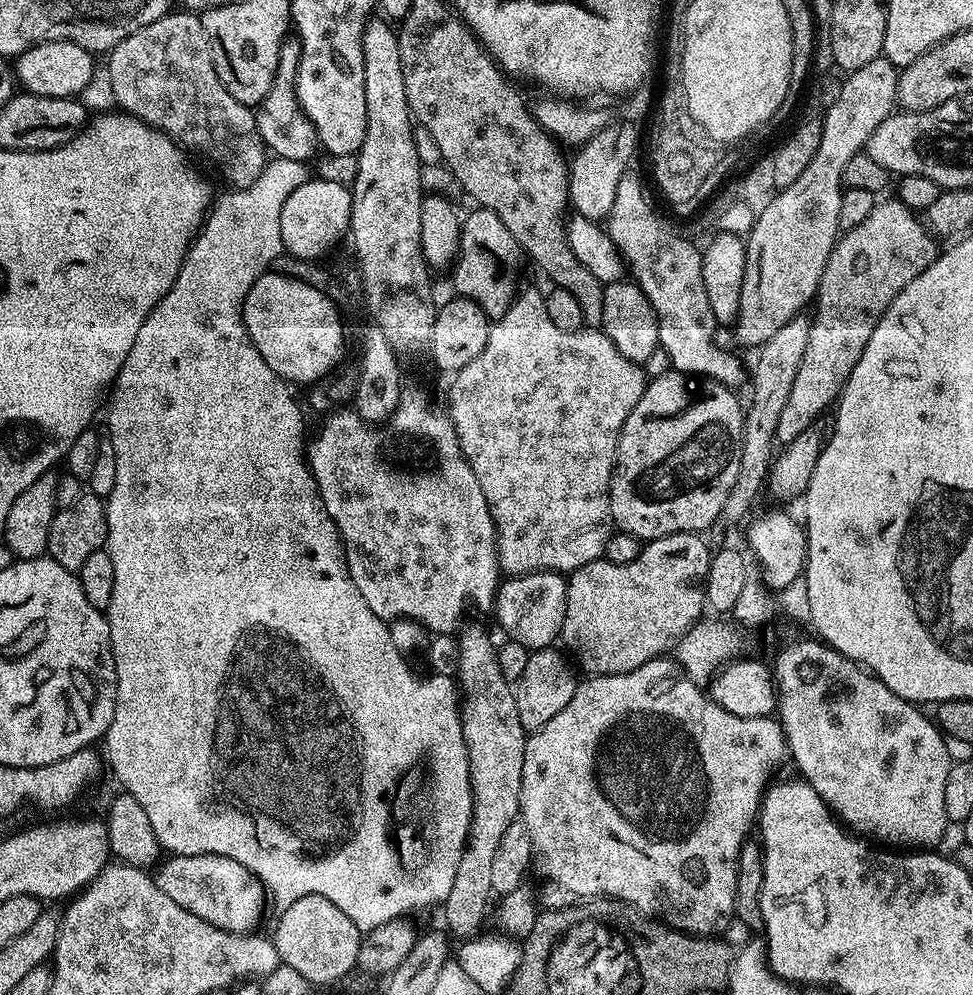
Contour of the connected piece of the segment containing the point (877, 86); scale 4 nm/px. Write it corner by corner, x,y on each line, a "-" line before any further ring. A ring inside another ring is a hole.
884,55
874,58
874,62
866,62
866,66
858,66
858,70
847,73
843,77
841,94
838,100
823,113
822,142
818,142
818,150
814,158
810,158
810,166
802,170
802,175
794,178
790,186
779,189
773,201
762,208
755,217
755,222
746,236
747,250
746,270
742,286
742,298
739,299
739,318
736,319
734,331
740,343
758,348
774,336
804,306
813,301
820,286
822,272
826,262
839,239
841,226
838,222
839,207
842,206
842,185
846,162
850,158
861,155
865,151
868,139
882,126
887,116
893,115
897,107
896,81
898,69

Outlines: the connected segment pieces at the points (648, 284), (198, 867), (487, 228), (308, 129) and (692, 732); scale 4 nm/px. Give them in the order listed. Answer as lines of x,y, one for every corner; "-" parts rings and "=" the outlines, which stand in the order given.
627,170
621,176
615,191
614,204
606,221
606,231
615,242
616,248
623,257
623,263
630,269
635,283
646,294
650,306
656,311
656,321
660,327
660,347
670,354
673,369
677,372
695,374
701,378
717,380
720,384
726,384
729,388
739,389
739,384
746,380
746,370
740,365
736,356
723,352
718,345
712,341
712,332
708,327
713,327
714,321
710,310
710,298
706,298
706,286
702,282
702,252
697,245
693,244
687,235
679,236
671,232
666,225
660,221
658,213
652,209
648,196
644,193
644,184
640,176
634,170
=
172,854
167,858
169,860
164,860
154,872
156,885
162,894
178,902
182,910
190,910
190,914
198,914
198,918
227,932
248,934
255,929
252,927
260,920
266,889
249,868
225,856
=
479,206
473,209
469,216
463,217
460,226
460,251
454,261
456,273
452,276
452,284
463,299
473,300
489,321
495,322
502,319
517,295
516,268
512,264
522,260
522,249
510,230
502,226
498,214
=
289,34
284,37
280,47
278,70
274,74
274,82
255,113
256,131
264,140
264,147
273,157
308,162
317,155
318,141
314,126
310,122
310,118
304,113
303,108
300,107
296,97
296,75
298,74
299,65
300,37
=
657,658
630,670
613,676
592,676
581,679
576,685
573,697
550,722
531,733
524,742
524,761
522,762
522,790
520,791
519,819
526,822
529,836
536,836
540,852
548,856
552,872
568,884
568,894
576,898
611,898
625,905
632,905
636,911
645,908
648,912
659,913
672,924
693,931
702,932
712,938
724,934
728,921
734,916
737,861
741,848
749,839
748,831
753,831
758,820
762,797
769,787
768,775
786,756
784,729
779,719
759,716
758,718
738,718
722,710
712,701
711,695
704,696
694,681
679,678
673,684
664,684
664,676
678,672
677,665
668,658

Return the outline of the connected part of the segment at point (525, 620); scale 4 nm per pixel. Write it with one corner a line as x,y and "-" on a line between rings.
525,572
523,576
508,578
505,584
503,581
496,589
494,605
505,637
530,650
555,645
564,631
567,589
567,579
558,572

